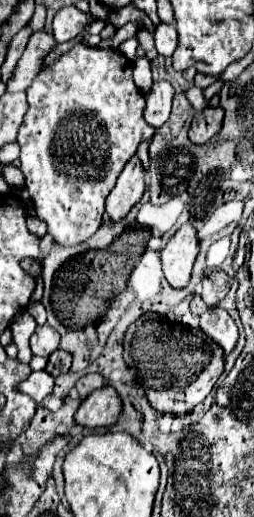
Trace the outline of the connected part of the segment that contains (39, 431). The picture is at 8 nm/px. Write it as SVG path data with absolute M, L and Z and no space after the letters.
M65 397L65 403L57 413L51 413L49 409L37 409L35 417L25 429L25 441L23 441L25 455L35 455L39 447L43 447L55 435L67 435L75 427L73 415L77 407L79 407L79 399Z

